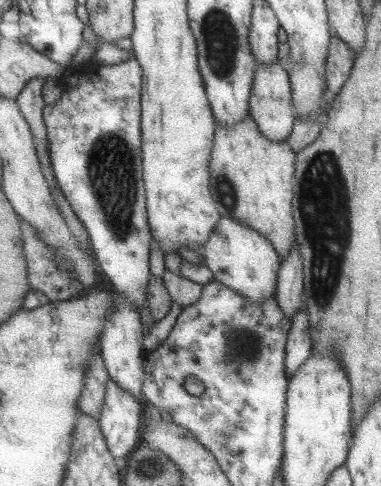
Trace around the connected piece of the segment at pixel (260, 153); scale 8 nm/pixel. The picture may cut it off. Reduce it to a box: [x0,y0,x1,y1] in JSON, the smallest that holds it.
[208,113,296,263]

